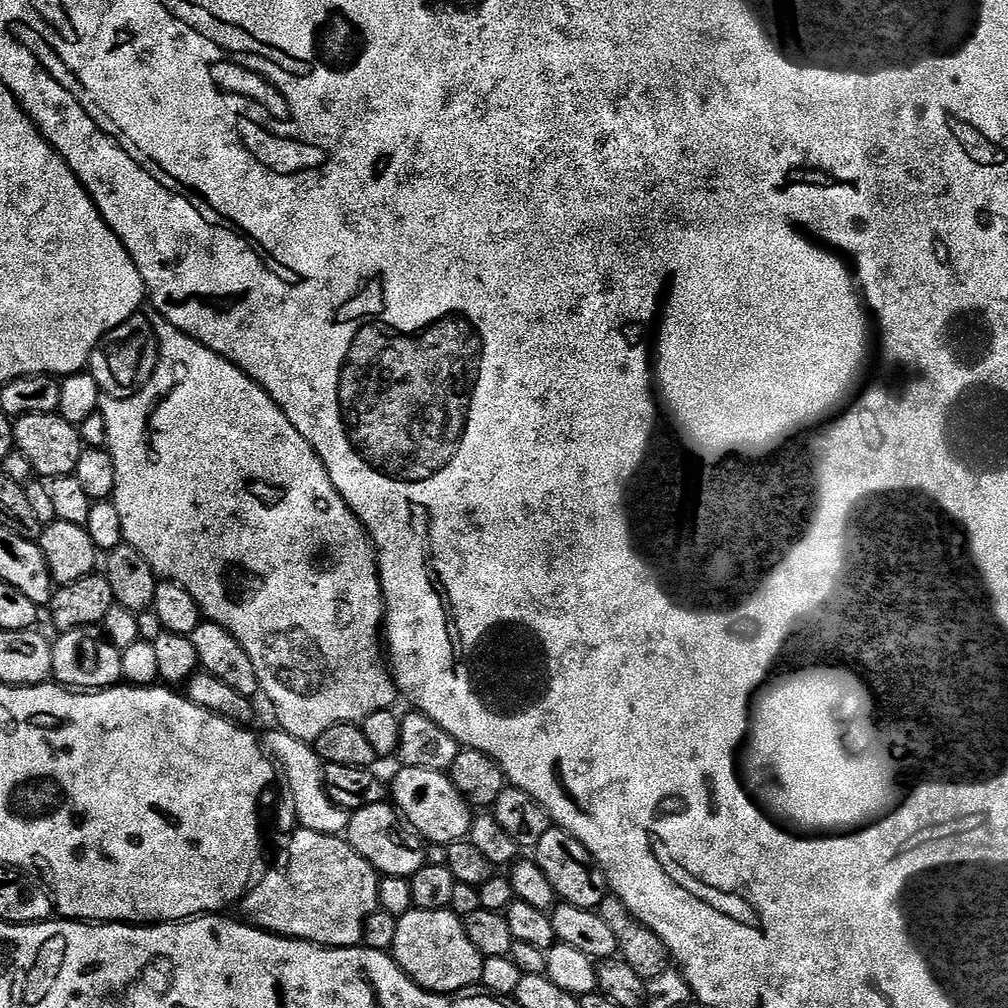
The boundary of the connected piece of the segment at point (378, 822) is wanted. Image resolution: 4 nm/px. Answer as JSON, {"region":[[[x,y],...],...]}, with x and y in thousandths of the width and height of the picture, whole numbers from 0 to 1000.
{"region":[[[388,796],[368,798],[352,803],[345,811],[343,832],[377,869],[403,869],[408,871],[422,859],[423,834],[417,824],[393,803]]]}

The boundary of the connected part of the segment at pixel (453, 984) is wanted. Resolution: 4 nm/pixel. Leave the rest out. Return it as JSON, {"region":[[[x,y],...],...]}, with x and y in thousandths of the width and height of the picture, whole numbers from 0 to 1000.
{"region":[[[410,901],[394,912],[395,925],[391,927],[391,938],[387,947],[416,980],[424,984],[456,986],[467,976],[476,976],[476,967],[481,949],[462,931],[462,923],[457,910],[451,909],[444,901],[438,903],[419,903]]]}

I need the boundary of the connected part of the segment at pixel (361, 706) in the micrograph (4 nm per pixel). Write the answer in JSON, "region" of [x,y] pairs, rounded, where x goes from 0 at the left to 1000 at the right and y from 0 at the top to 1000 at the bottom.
{"region":[[[152,309],[149,316],[155,328],[155,340],[159,343],[159,354],[149,379],[145,379],[143,386],[129,395],[118,397],[100,392],[97,406],[104,416],[105,443],[109,454],[113,454],[113,486],[109,495],[117,502],[117,510],[121,513],[123,539],[137,546],[137,550],[149,558],[156,572],[181,580],[209,618],[228,625],[228,629],[240,637],[240,645],[244,645],[244,649],[248,649],[248,657],[252,657],[258,687],[266,689],[267,696],[274,701],[274,714],[278,717],[275,719],[292,732],[313,736],[315,728],[319,728],[319,724],[327,724],[327,720],[339,716],[360,716],[375,704],[389,702],[393,690],[395,694],[395,684],[379,646],[379,620],[383,615],[381,586],[377,580],[371,541],[357,521],[357,515],[347,506],[339,490],[335,490],[331,478],[327,478],[327,470],[323,470],[319,454],[315,454],[308,438],[292,427],[288,415],[280,411],[272,395],[268,395],[256,379],[191,333],[177,327],[177,323],[169,320],[160,310]]]}

